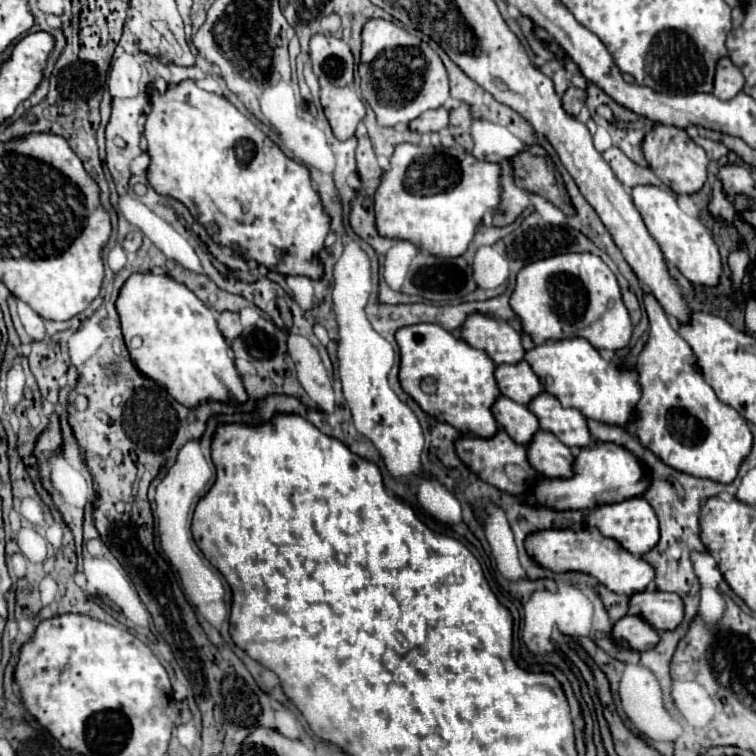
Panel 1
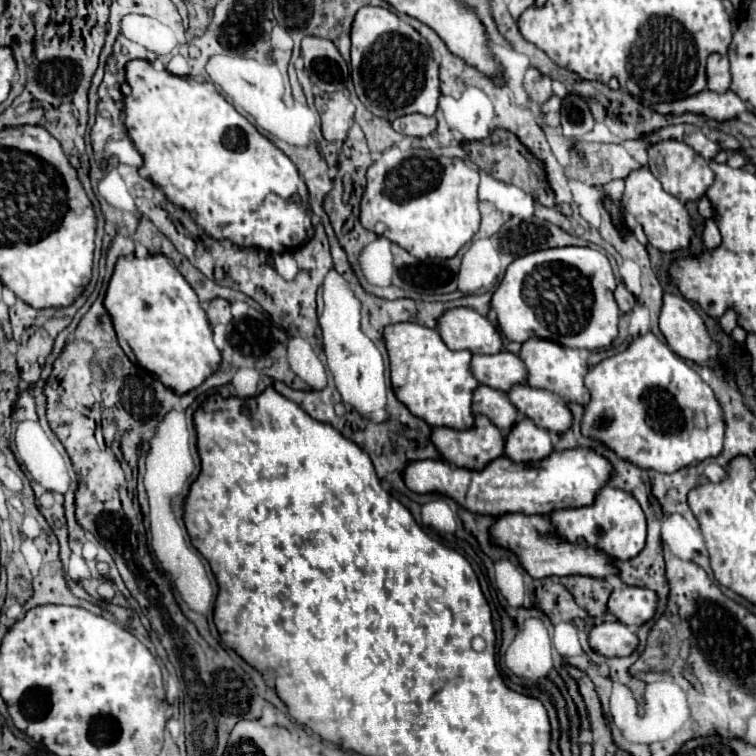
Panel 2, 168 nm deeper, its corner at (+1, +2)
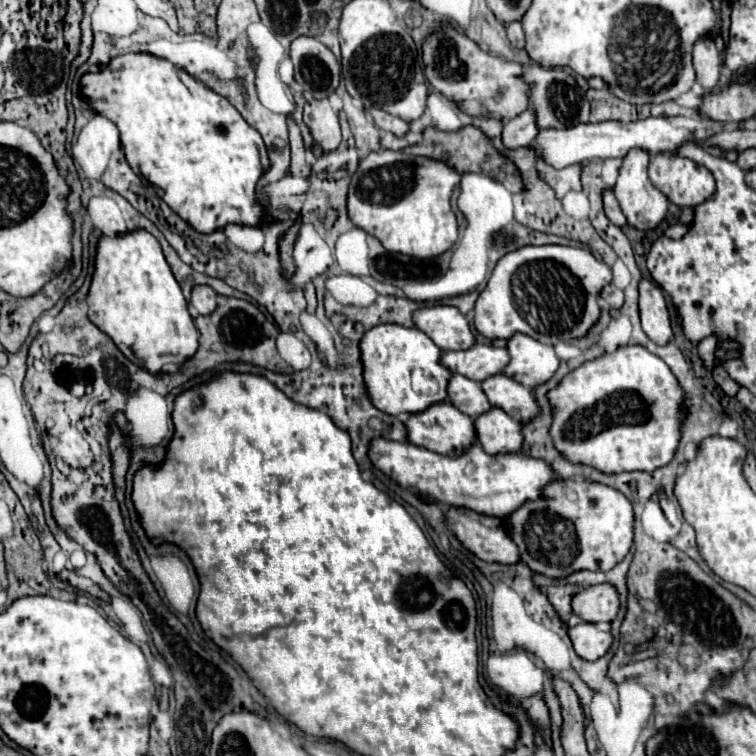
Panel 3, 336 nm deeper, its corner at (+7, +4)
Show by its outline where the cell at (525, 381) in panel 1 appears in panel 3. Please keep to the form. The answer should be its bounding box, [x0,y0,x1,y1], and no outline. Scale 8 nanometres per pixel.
[442,344,510,382]

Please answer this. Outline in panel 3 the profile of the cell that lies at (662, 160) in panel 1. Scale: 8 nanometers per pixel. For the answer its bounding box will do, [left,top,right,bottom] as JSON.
[648,154,716,206]

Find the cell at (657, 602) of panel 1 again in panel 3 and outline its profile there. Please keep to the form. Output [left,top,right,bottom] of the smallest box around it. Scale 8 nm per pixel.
[572,584,620,624]

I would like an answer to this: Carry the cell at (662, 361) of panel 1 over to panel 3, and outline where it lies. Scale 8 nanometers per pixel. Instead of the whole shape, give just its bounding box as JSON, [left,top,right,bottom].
[548,344,686,472]

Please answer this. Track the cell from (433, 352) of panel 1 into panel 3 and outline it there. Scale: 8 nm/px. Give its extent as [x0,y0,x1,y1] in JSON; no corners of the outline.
[362,324,452,416]

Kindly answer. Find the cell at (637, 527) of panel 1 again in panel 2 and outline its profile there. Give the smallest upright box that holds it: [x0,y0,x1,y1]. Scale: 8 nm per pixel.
[548,486,646,560]

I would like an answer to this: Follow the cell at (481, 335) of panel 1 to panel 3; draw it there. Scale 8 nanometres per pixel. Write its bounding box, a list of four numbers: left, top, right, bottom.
[414,306,476,350]

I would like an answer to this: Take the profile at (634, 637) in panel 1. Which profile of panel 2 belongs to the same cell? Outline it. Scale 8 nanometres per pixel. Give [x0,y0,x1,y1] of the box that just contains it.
[588,620,638,658]

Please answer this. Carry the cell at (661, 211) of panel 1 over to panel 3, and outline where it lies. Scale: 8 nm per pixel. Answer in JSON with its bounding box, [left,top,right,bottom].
[612,150,670,230]

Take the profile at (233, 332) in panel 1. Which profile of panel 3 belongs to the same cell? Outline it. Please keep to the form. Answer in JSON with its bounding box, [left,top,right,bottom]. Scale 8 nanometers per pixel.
[190,286,218,316]

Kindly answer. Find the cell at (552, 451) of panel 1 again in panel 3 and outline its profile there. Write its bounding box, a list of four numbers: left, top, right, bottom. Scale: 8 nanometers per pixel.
[474,408,524,454]

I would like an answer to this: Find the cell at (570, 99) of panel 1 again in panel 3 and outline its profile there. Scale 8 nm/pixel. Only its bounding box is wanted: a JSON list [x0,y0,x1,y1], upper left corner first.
[502,110,540,148]

